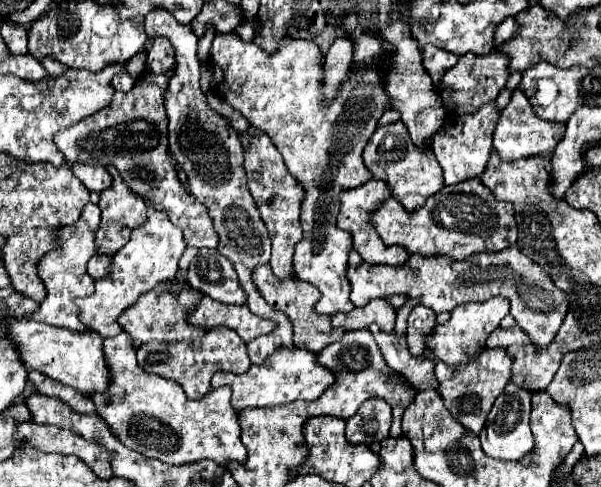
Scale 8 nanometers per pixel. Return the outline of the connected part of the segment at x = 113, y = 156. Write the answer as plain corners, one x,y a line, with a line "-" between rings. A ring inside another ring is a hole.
175,71
155,73
155,83
147,83
145,77
137,79
129,93
117,91
103,111
89,115
87,119
59,131
55,135
57,147
65,153
67,163
89,165
115,165
123,179
131,183
133,191
139,191
147,203
153,203
161,211
169,213
169,219
183,229
185,243
191,247
217,247
217,235
213,231
207,207
199,203
179,181
175,163
167,149
167,113
165,93

